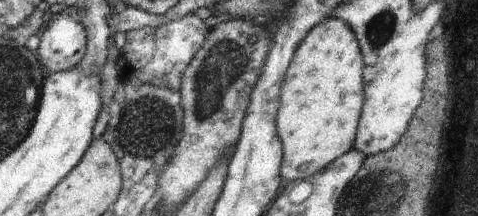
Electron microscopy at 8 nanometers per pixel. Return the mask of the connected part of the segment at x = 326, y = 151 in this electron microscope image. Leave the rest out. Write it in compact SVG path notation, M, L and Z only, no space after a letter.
M325 19L322 22L319 22L303 36L303 39L299 42L299 45L295 48L289 67L284 75L282 86L280 87L280 104L277 112L277 118L275 118L277 135L282 143L282 164L280 167L280 172L282 177L289 179L285 185L292 185L299 183L301 180L310 179L312 175L315 175L318 171L321 171L324 167L327 167L330 163L333 163L338 157L341 157L348 151L352 150L358 121L360 118L360 111L362 110L364 100L363 66L364 63L362 60L362 53L356 41L355 34L343 20Z

